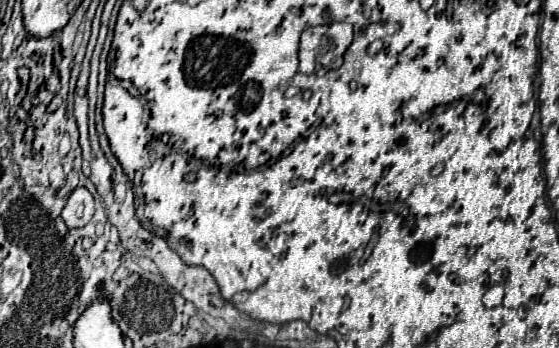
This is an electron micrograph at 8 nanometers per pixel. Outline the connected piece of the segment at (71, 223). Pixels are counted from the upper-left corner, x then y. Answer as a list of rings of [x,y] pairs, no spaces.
[[[77,187],[63,207],[63,221],[67,227],[85,227],[95,213],[93,195],[85,187]]]

